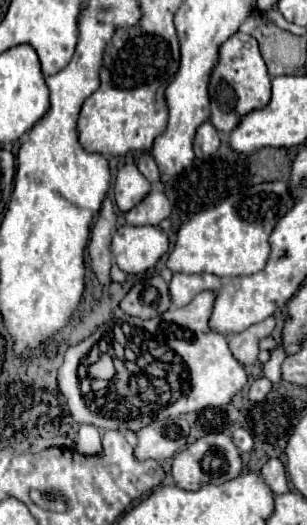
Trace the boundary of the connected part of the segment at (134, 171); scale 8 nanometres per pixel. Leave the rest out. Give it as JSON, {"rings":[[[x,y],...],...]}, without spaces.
{"rings":[[[126,164],[124,168],[120,168],[114,182],[114,198],[120,212],[126,214],[128,210],[132,210],[132,206],[140,204],[150,192],[148,184],[150,182],[140,174],[136,164]]]}

